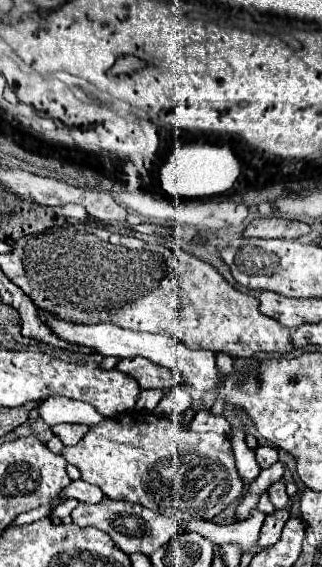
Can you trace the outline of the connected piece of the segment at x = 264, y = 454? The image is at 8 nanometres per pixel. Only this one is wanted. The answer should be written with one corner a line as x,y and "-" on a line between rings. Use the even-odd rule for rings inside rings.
259,446
255,448
255,454
257,454
257,462
261,468
269,468
279,460
277,448
271,448
271,446

